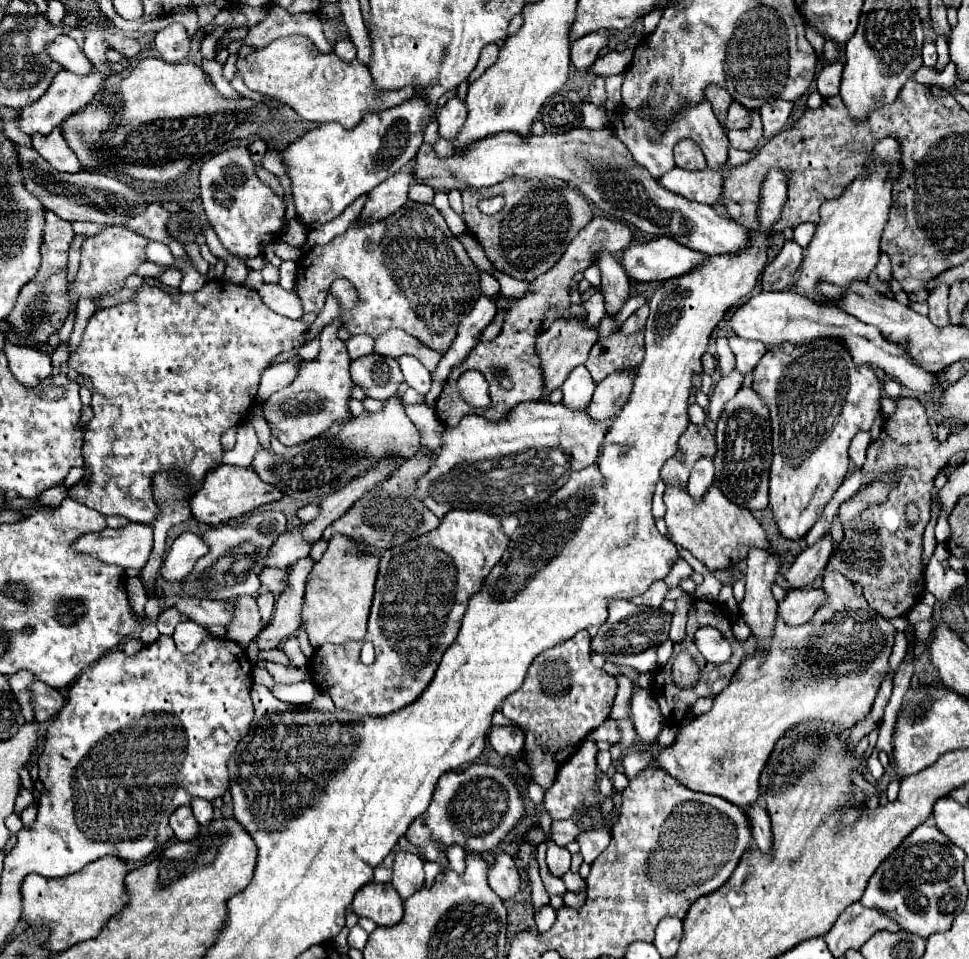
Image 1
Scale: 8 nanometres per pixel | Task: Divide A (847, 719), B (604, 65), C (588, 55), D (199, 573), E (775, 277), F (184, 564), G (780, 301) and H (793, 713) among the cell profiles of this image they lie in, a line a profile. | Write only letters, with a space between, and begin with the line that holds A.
A H
B
C
D
E
F
G

